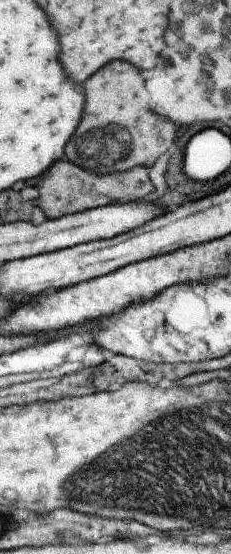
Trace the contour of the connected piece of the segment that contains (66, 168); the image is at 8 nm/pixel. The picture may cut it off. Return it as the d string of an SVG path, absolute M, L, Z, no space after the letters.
M66 160L56 161L47 169L47 174L37 185L36 205L43 210L49 220L52 220L109 204L135 202L154 190L155 186L147 176L147 169L143 166L135 166L125 171L98 174L84 170L81 166Z

